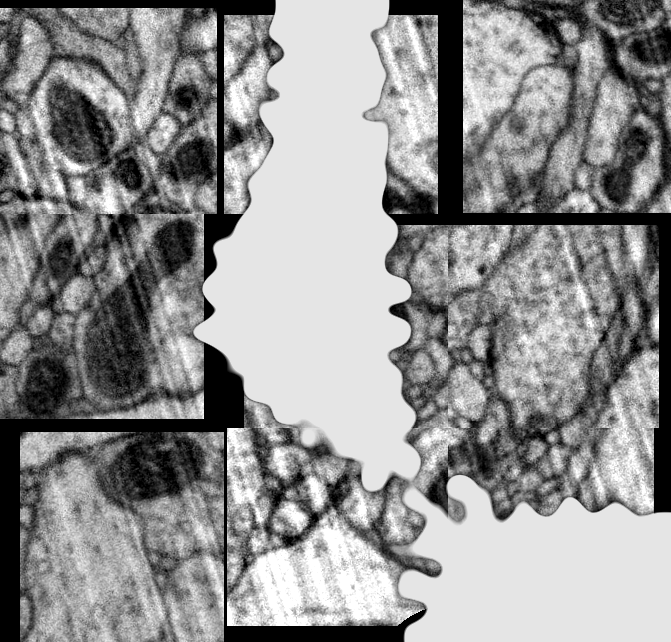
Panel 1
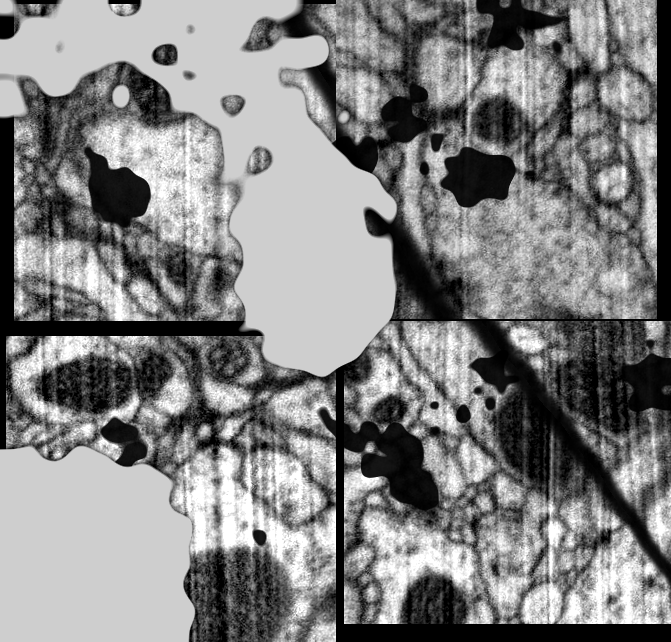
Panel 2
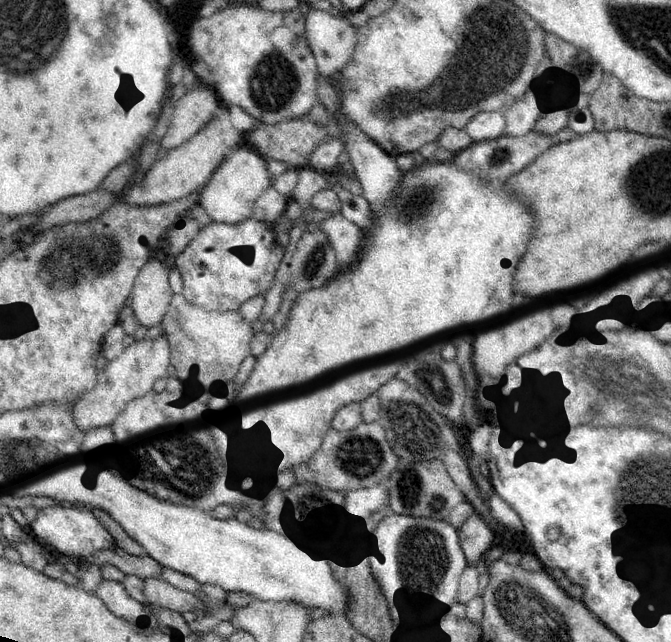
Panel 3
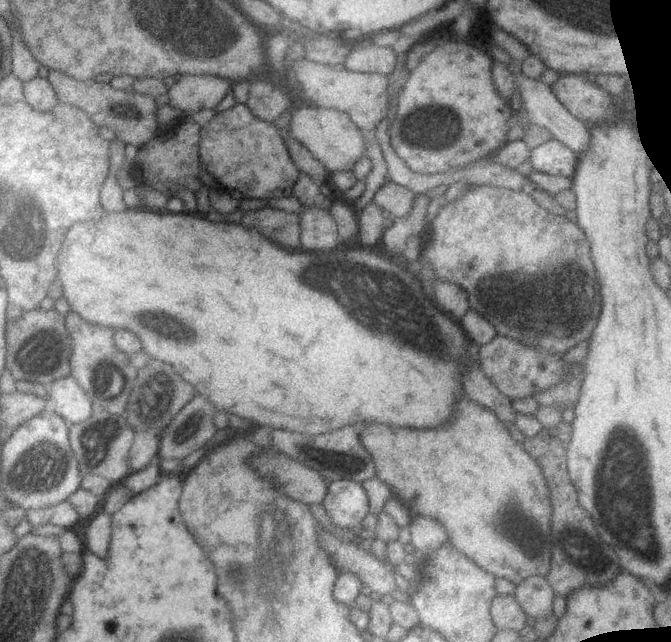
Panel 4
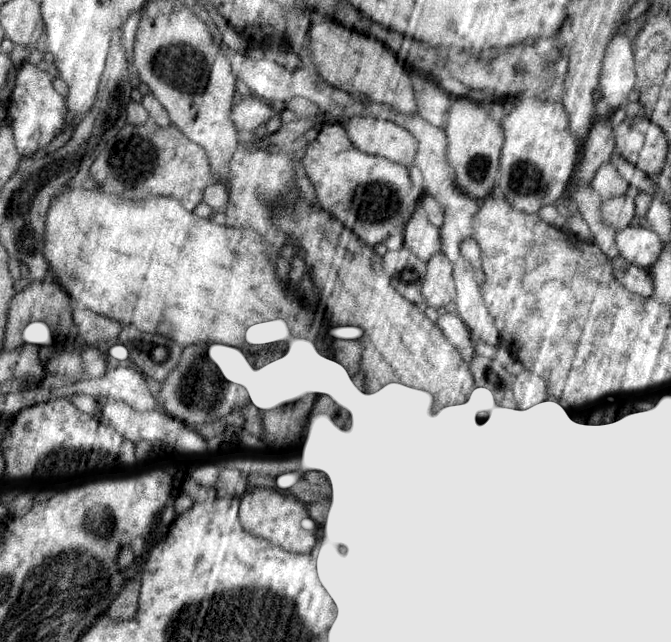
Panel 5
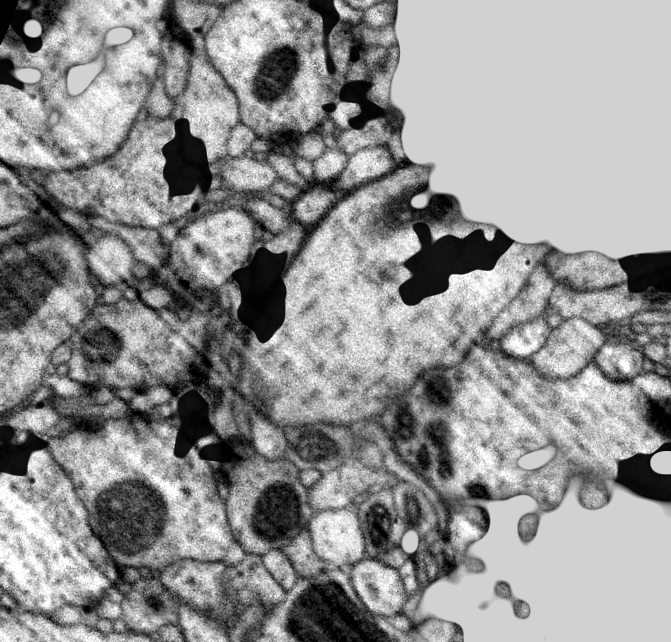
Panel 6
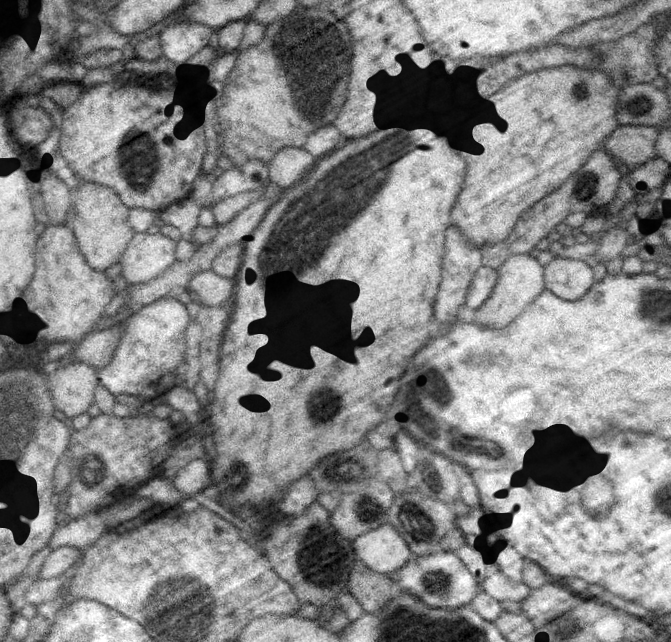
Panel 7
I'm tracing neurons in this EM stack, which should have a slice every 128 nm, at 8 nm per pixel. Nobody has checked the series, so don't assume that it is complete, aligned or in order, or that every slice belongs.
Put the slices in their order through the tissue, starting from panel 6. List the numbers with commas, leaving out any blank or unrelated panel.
6, 7, 4, 3, 1, 2, 5

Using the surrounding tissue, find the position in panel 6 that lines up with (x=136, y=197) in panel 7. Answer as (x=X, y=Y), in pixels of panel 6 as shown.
(x=253, y=115)

